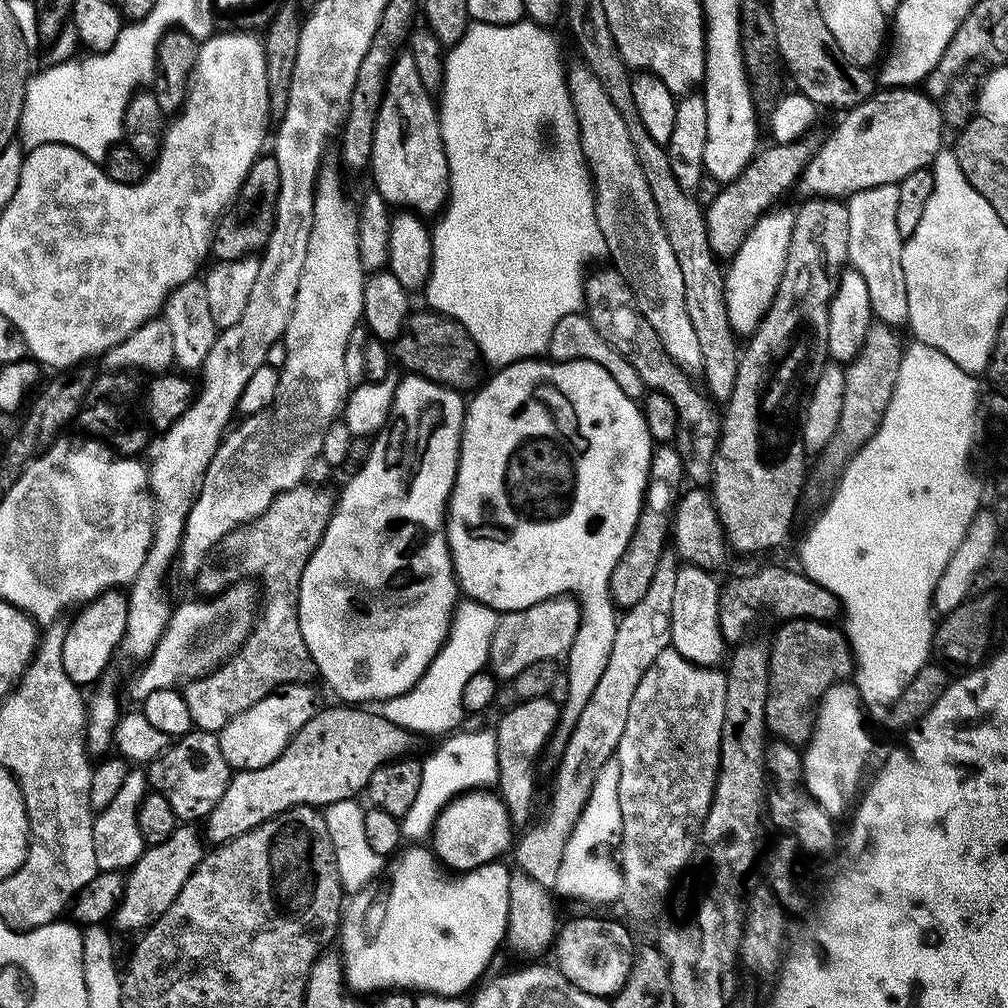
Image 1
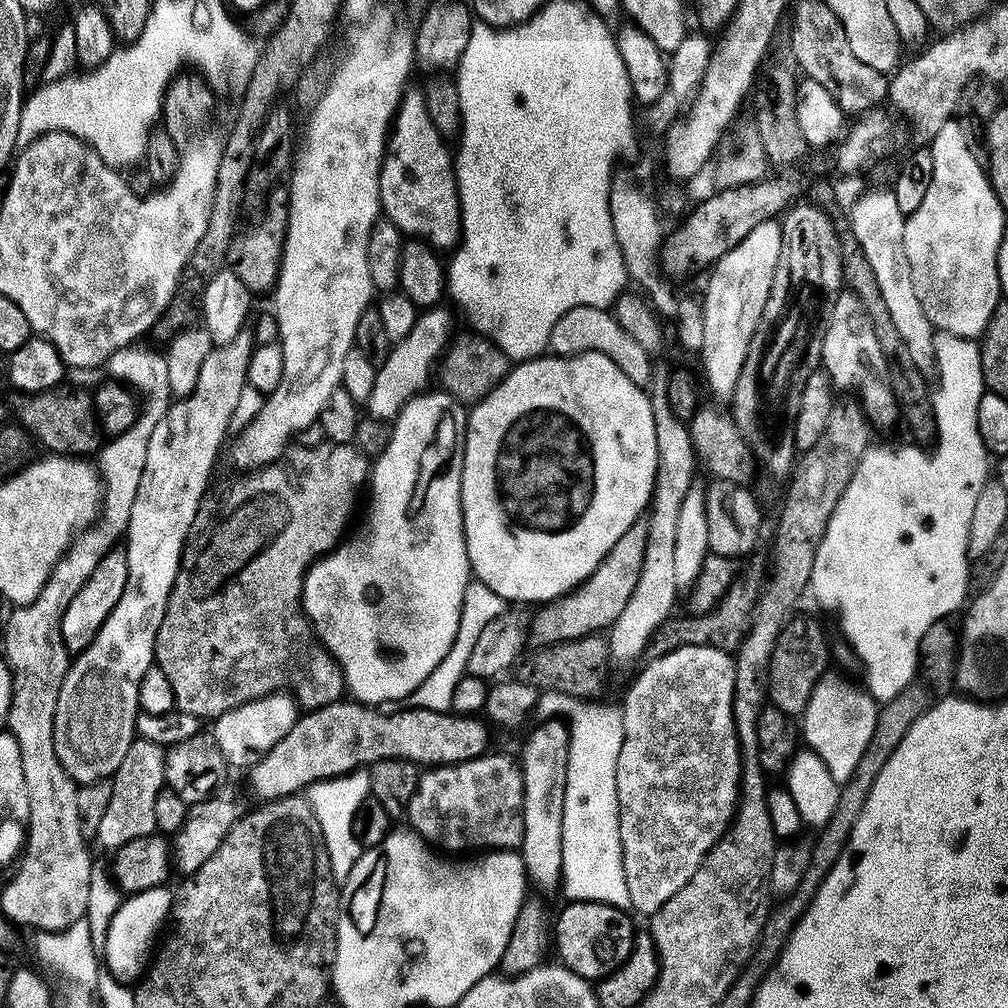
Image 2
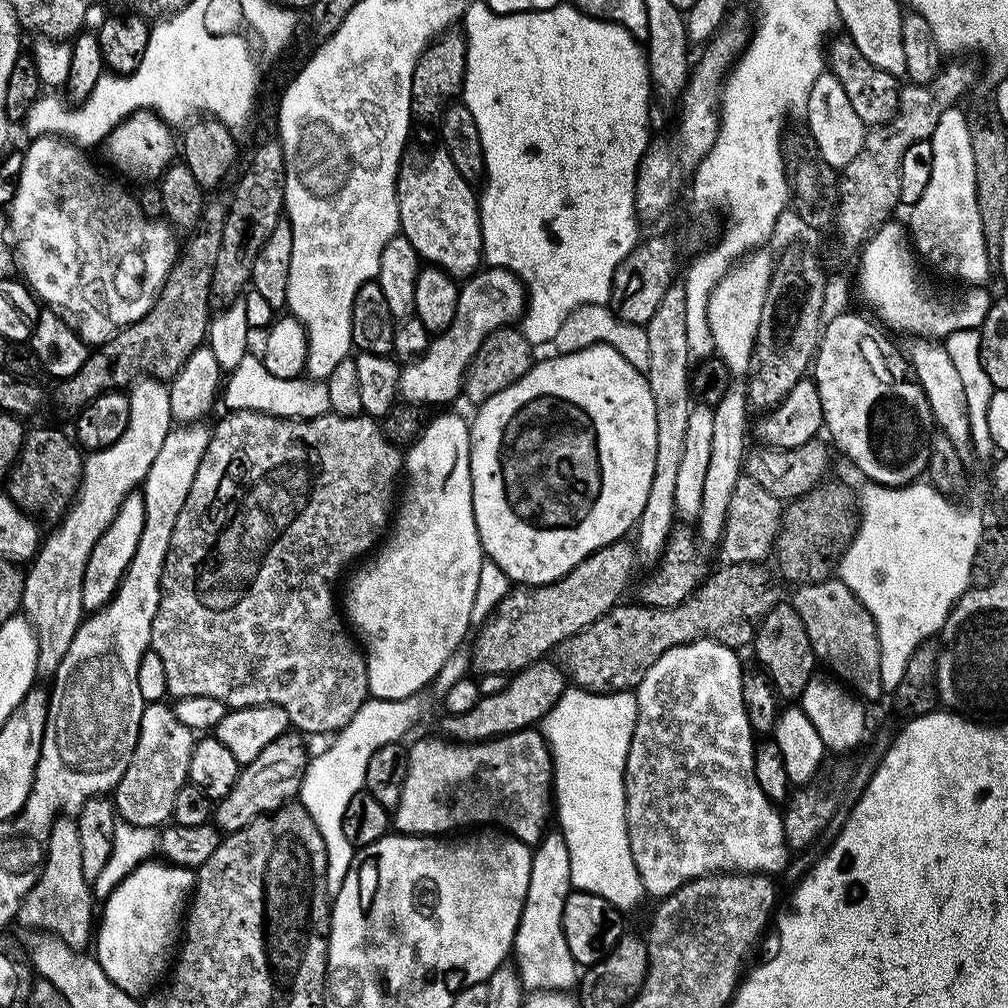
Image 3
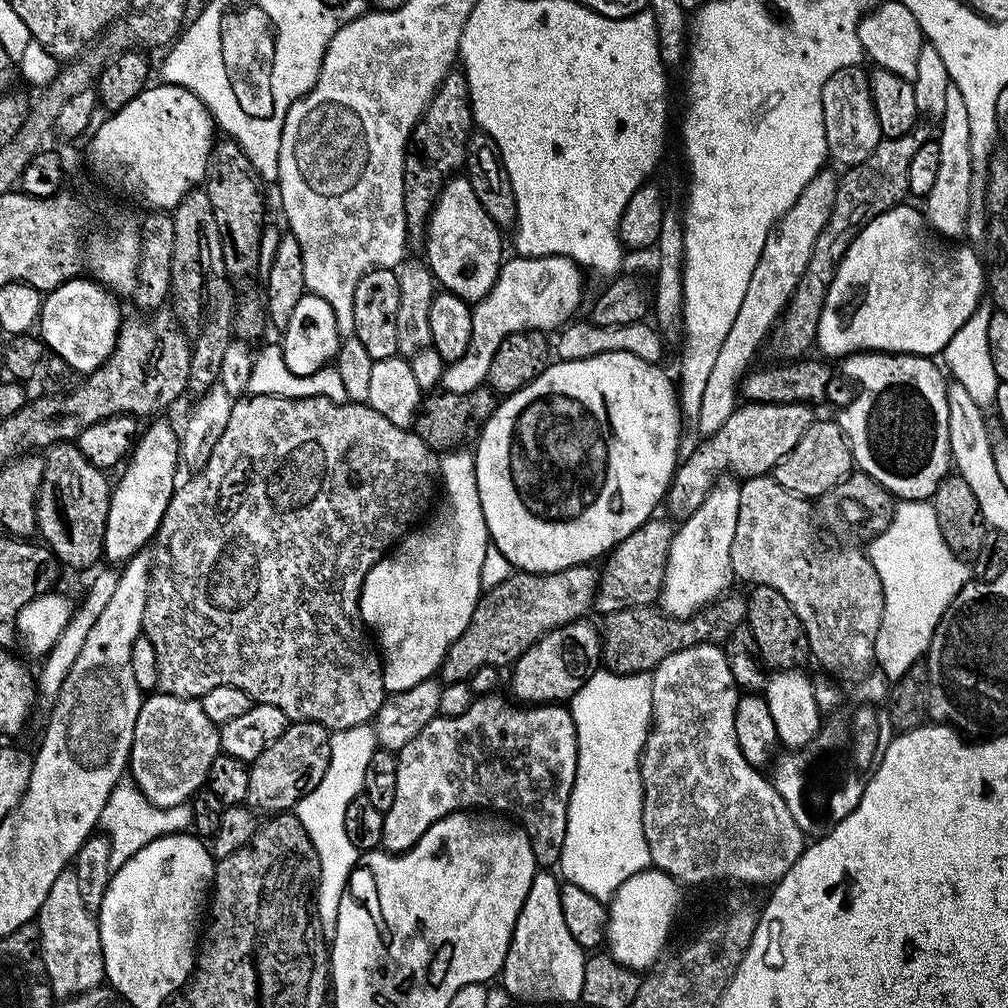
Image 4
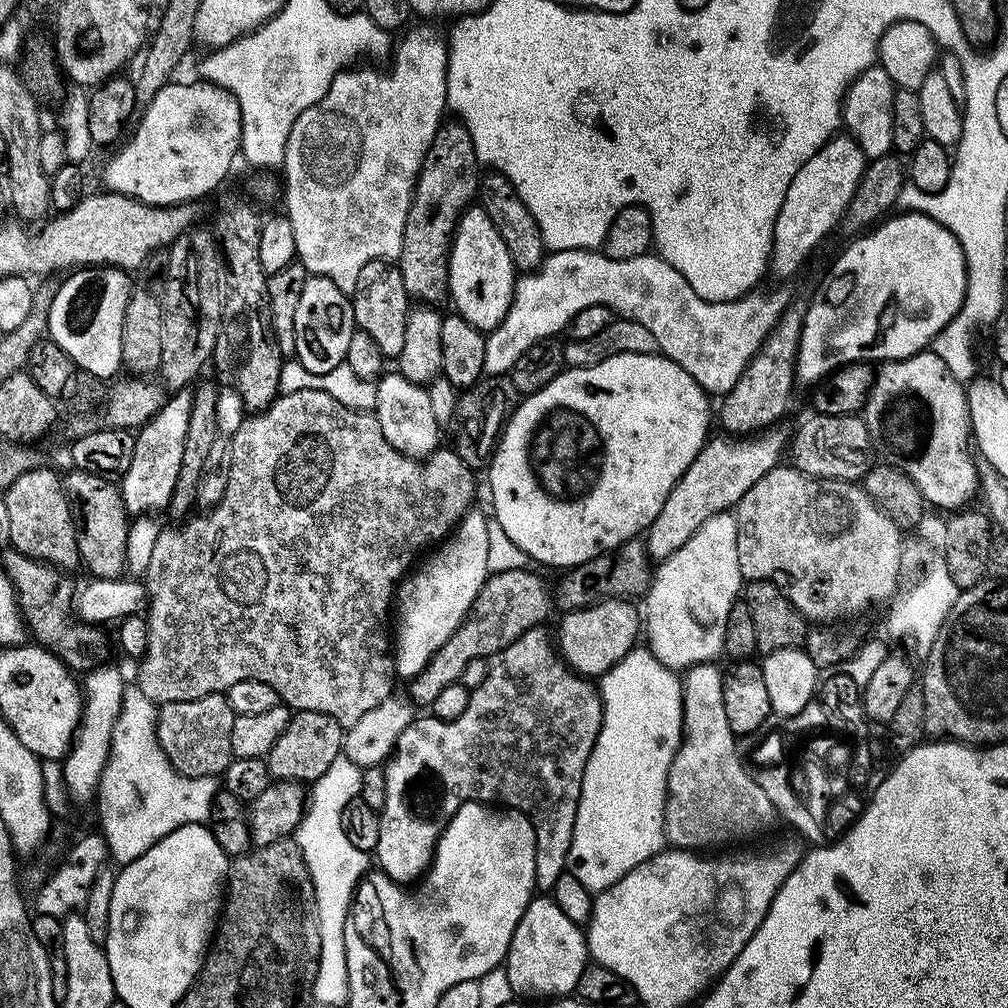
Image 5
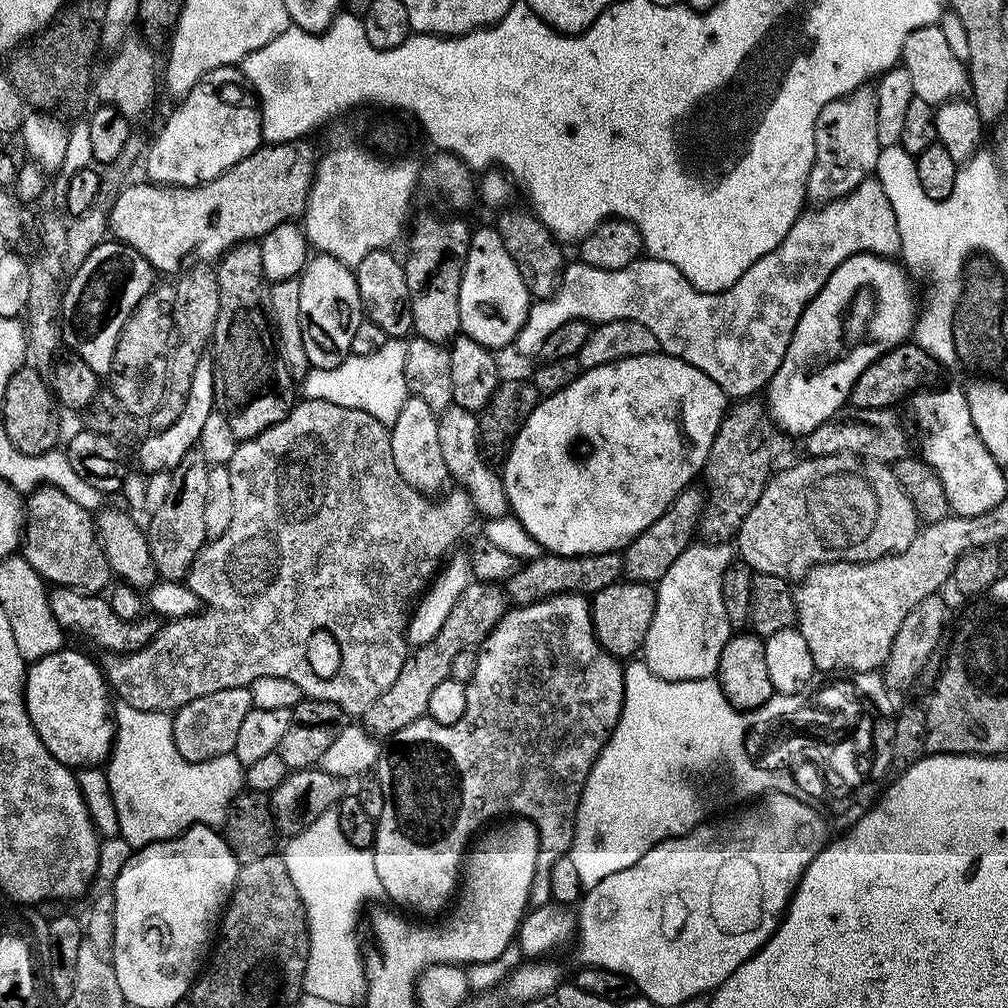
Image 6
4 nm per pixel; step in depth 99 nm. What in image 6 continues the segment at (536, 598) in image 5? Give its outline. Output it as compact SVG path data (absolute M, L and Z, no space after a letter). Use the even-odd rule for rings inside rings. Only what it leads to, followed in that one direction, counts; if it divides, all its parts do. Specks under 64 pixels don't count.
M492 582L468 583L458 602L454 602L450 618L442 622L442 630L438 630L438 634L434 634L430 642L413 647L409 651L402 670L398 670L398 678L394 678L390 688L364 711L362 727L365 731L376 738L387 738L410 726L410 722L418 722L427 717L430 694L438 686L438 682L453 675L452 663L459 658L460 652L466 651L467 648L475 649L504 616L506 596L501 589L499 592L496 588L499 587Z

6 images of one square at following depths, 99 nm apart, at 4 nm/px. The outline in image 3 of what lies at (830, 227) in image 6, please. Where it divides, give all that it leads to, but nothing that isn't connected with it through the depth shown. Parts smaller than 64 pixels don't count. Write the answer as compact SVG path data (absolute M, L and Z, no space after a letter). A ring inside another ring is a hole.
M485 267L483 270L477 271L476 275L465 279L463 283L459 285L460 293L458 294L458 306L454 310L454 322L450 322L450 326L439 334L433 335L428 341L428 348L425 349L423 353L419 355L418 358L413 359L411 362L405 363L400 369L400 386L398 389L399 395L403 397L405 401L409 404L414 404L417 406L425 406L424 404L444 404L440 406L448 406L455 396L459 397L461 395L462 389L464 387L464 373L467 369L468 363L474 358L474 354L478 354L478 350L482 346L482 342L486 337L489 336L494 330L511 325L513 322L519 321L523 317L526 311L526 285L520 277L514 275L510 270L505 268L490 268Z

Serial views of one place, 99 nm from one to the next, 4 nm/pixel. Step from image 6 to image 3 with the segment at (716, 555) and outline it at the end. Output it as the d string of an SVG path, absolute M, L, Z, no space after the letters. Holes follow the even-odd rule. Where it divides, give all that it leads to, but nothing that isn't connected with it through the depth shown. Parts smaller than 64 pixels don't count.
M732 386L725 394L719 397L714 404L714 443L710 449L710 466L706 470L706 486L702 486L702 510L698 517L698 525L700 524L700 532L698 528L698 536L701 541L704 540L708 544L712 544L721 539L724 535L724 523L728 517L728 507L730 506L730 498L734 494L734 486L740 481L742 469L744 467L746 445L744 446L744 435L749 435L750 420L748 424L748 408L750 409L750 401L743 387L737 388Z

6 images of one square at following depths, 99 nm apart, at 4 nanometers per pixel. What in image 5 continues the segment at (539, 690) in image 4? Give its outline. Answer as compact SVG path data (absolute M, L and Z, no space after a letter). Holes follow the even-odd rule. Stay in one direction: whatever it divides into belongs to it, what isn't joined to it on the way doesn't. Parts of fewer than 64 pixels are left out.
M603 600L588 608L563 613L558 632L558 652L565 664L585 678L599 678L622 662L637 647L642 636L642 612L630 600Z

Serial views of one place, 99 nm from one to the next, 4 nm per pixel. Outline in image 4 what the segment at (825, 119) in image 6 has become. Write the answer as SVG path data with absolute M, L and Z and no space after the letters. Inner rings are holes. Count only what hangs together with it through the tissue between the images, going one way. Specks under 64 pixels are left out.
M816 187L804 188L790 210L786 210L769 231L762 254L750 274L750 282L746 282L746 298L742 298L742 306L738 306L734 326L730 326L730 334L726 334L726 342L722 342L722 350L718 350L718 362L714 362L714 370L710 370L706 390L702 390L702 402L694 418L701 437L707 438L720 430L726 418L730 418L730 414L738 406L740 381L753 367L752 359L755 358L760 343L767 336L769 339L774 325L787 309L788 301L791 300L802 274L806 274L806 262L810 262L814 242L818 242L818 234L822 234L822 226L826 226L830 218L836 197L835 187Z

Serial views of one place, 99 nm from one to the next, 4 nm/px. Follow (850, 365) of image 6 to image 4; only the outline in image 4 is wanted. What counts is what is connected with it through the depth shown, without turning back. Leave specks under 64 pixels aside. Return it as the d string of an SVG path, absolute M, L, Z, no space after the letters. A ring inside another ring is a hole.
M901 202L893 206L890 210L886 210L877 216L862 229L854 238L854 242L850 242L850 246L846 250L846 254L842 258L842 262L836 267L834 278L828 287L828 293L824 299L822 306L822 314L820 315L820 331L819 339L824 340L840 340L844 336L844 327L849 324L852 329L844 336L844 344L848 350L883 350L889 354L903 354L905 356L926 356L936 358L943 353L944 347L954 338L954 334L958 334L958 330L964 327L964 323L970 317L977 315L976 307L983 301L986 296L985 291L985 265L980 264L980 260L968 248L947 248L945 241L941 239L935 231L926 229L926 216L923 211L920 212L916 208L911 208L908 202Z

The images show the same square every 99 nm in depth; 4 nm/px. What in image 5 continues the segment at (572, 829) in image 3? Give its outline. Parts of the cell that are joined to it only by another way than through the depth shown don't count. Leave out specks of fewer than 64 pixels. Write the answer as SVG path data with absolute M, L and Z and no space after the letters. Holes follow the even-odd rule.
M647 647L633 648L630 654L626 654L626 658L622 658L622 662L618 662L611 670L599 677L598 691L600 700L604 703L604 717L600 733L594 742L594 750L586 762L586 770L582 778L582 794L578 802L578 814L574 822L574 838L570 842L567 867L567 871L572 872L574 878L578 878L578 882L582 882L582 886L586 886L586 890L593 894L604 892L610 886L614 886L614 882L618 882L627 872L634 870L634 866L665 851L664 805L668 802L668 771L674 762L676 751L680 748L680 742L684 738L684 689L681 677L673 669L662 666L662 662L658 662L658 658Z

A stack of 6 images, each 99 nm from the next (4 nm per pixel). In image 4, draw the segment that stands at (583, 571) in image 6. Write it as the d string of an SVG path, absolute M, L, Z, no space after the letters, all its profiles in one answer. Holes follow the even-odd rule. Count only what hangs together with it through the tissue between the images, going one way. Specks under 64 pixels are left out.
M647 520L645 524L638 526L638 530L634 530L634 534L627 536L621 544L607 553L603 561L604 568L599 569L600 584L596 588L594 605L597 613L611 614L631 608L647 608L659 601L674 531L674 524L671 524L673 521L668 520Z

